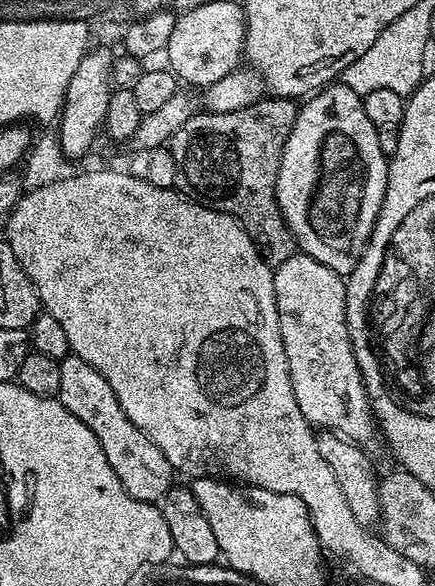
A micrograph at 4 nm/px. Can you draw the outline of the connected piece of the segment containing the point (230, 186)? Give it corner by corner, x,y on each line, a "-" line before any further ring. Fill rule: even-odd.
264,96
249,108
241,108
237,112
196,113
194,118
190,118
173,135
169,143
171,155
179,169
182,189
196,202
212,206
215,210
242,222
245,232
259,249
259,255
272,268
285,264
285,260
289,260
297,253
295,237
283,219
275,195
277,172
281,164
285,140
293,128
297,115
299,115
299,106
292,99

